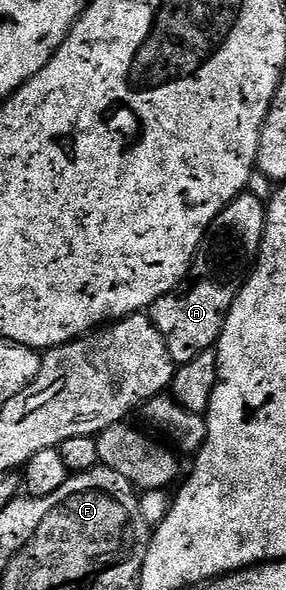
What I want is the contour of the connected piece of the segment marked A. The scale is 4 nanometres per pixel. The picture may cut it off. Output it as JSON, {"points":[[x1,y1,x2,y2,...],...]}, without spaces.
{"points":[[242,194,232,200,222,212,211,222,211,226,205,231,205,239,201,242,201,251,193,259,193,265,189,268,189,274,177,285,173,291,159,298,147,310,147,315,153,321,153,325,163,334,163,342,167,342,167,350,171,354,174,365,180,366,191,362,191,358,199,358,199,354,210,351,221,337,221,331,225,325,227,314,249,278,253,265,257,263,257,251,261,248,263,234,265,233,266,201,257,196]]}

